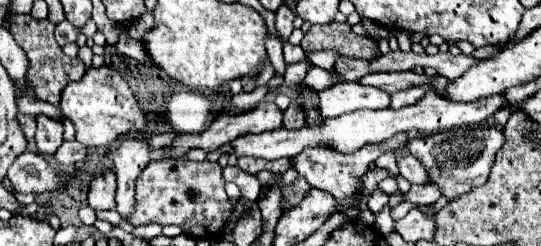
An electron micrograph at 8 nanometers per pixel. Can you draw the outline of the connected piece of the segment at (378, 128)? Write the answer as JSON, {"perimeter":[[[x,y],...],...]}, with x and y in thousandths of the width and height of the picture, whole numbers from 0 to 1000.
{"perimeter":[[[791,374],[780,407],[773,407],[762,431],[728,447],[728,439],[710,439],[710,447],[658,447],[651,463],[636,463],[628,480],[606,480],[595,488],[584,512],[558,512],[551,528],[503,528],[503,537],[481,537],[481,545],[455,545],[444,553],[429,577],[433,626],[436,634],[470,634],[470,642],[492,642],[492,650],[510,650],[510,642],[543,642],[555,626],[562,602],[573,593],[614,593],[617,610],[632,626],[651,626],[665,610],[665,593],[677,585],[702,585],[713,561],[736,545],[736,537],[754,537],[754,528],[773,528],[776,545],[802,545],[817,537],[828,520],[843,512],[876,512],[898,496],[921,439],[935,423],[932,390],[909,390],[909,398],[891,398],[884,415],[835,415],[828,398],[810,390],[806,374]]]}

